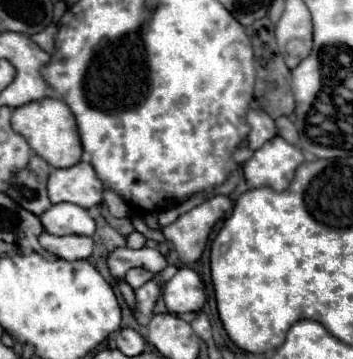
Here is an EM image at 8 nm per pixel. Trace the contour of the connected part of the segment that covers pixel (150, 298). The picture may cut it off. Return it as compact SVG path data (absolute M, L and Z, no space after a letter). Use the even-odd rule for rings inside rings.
M151 279L149 283L145 283L143 287L139 287L135 291L135 297L137 297L137 313L135 313L135 319L139 321L139 325L147 325L149 319L151 319L151 311L153 311L153 305L161 293L161 283Z

